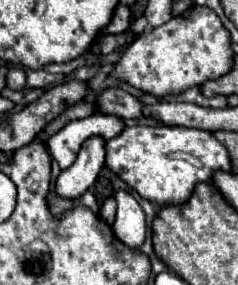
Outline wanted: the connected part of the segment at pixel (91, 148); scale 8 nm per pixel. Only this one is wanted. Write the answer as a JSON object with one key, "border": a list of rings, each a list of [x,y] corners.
{"border":[[[86,139],[76,161],[58,175],[56,193],[64,199],[78,199],[96,181],[104,165],[104,155],[104,139]]]}

